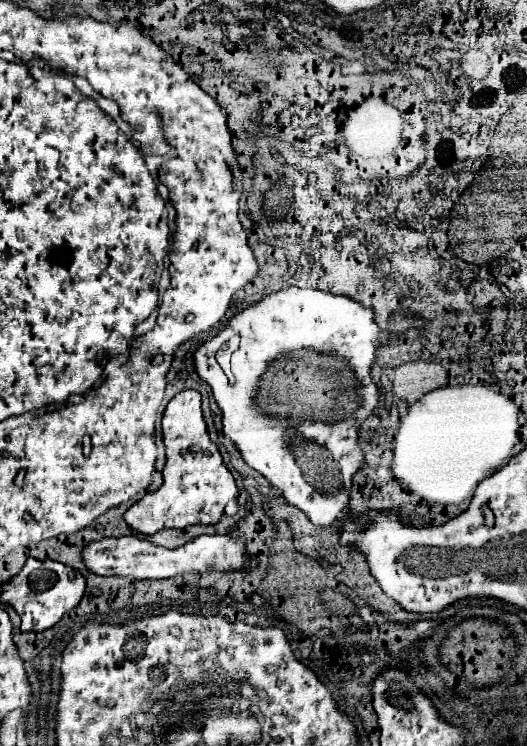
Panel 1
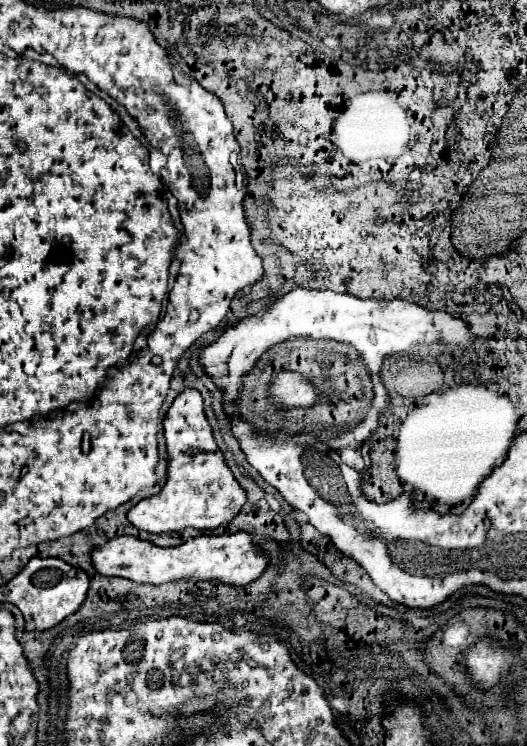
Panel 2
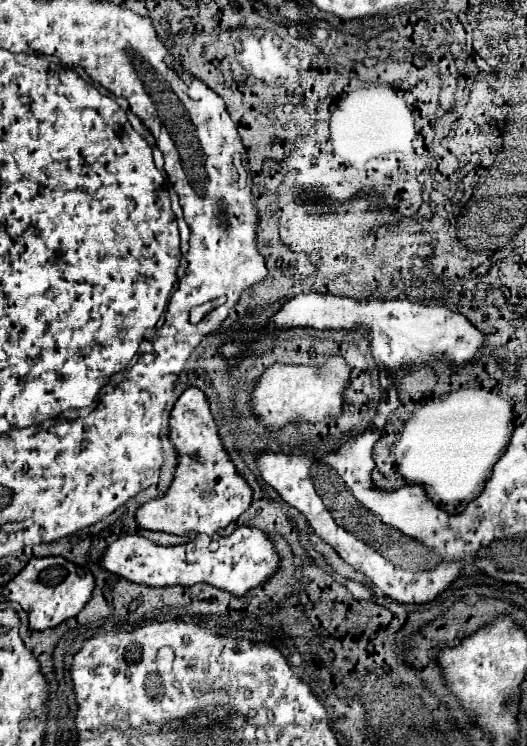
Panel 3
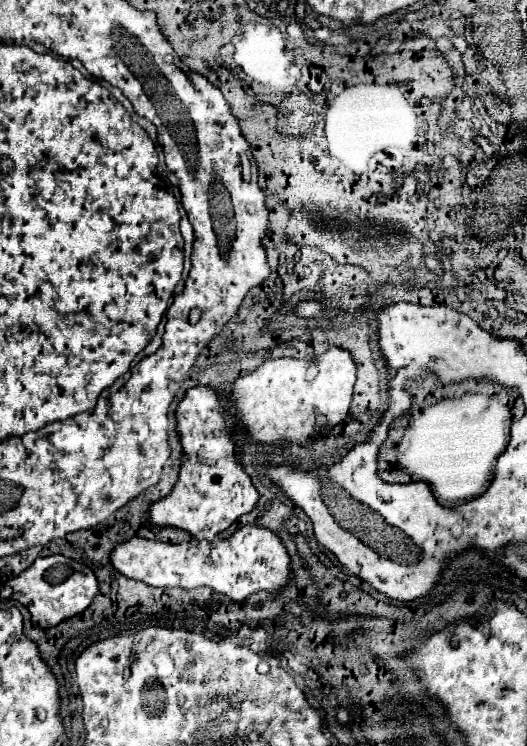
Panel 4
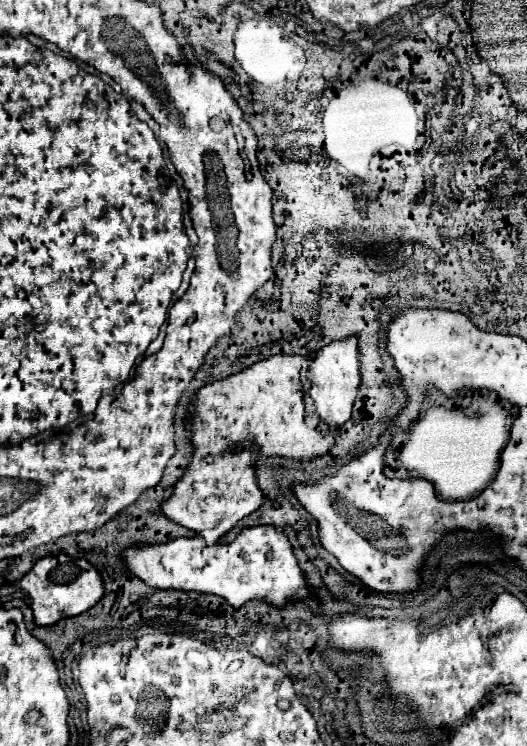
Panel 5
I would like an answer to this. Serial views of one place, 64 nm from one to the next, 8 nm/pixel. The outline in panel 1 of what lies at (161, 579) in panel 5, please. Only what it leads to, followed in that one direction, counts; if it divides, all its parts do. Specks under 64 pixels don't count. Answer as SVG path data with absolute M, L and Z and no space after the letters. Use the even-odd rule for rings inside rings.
M120 536L120 538L94 540L86 544L82 550L82 560L86 568L98 576L130 576L144 580L144 578L172 578L176 574L192 570L204 572L210 566L218 570L230 570L230 568L240 570L246 564L248 556L244 544L230 536L198 536L196 540L174 550L156 546L150 540L142 540L136 536Z

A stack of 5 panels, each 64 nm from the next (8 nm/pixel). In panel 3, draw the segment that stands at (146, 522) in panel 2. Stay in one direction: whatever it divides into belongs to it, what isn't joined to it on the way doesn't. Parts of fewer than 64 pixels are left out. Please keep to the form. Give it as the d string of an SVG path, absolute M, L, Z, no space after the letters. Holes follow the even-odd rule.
M188 388L176 400L170 412L170 442L176 448L178 464L170 488L162 498L154 498L136 510L136 522L144 530L170 534L214 534L234 522L252 500L246 480L234 470L216 430L206 396L198 388Z

